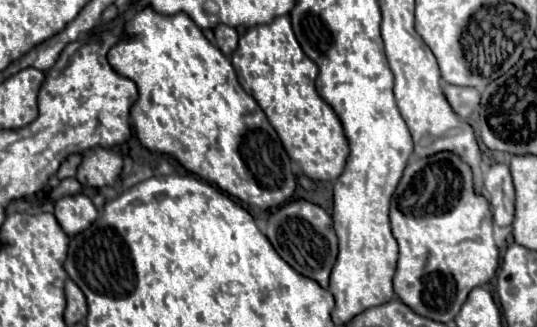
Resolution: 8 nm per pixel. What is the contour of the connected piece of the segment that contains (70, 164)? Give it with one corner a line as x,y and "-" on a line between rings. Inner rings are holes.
72,154
70,158
66,158
64,162
62,162
62,166
60,166
60,178
66,178
66,176
74,176
76,174
76,168
78,168
78,164
82,162
82,156
80,154

